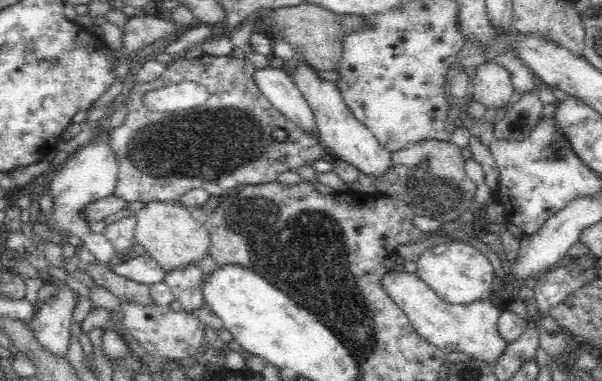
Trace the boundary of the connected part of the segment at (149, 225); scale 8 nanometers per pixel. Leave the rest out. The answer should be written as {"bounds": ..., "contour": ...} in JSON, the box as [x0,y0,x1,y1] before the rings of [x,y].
{"bounds":[135,200,210,272],"contour":[[[158,200],[144,202],[141,209],[135,211],[135,239],[146,251],[159,262],[165,272],[173,268],[184,268],[186,265],[200,263],[205,253],[209,253],[210,235],[203,224],[198,223],[187,208],[178,200]]]}

